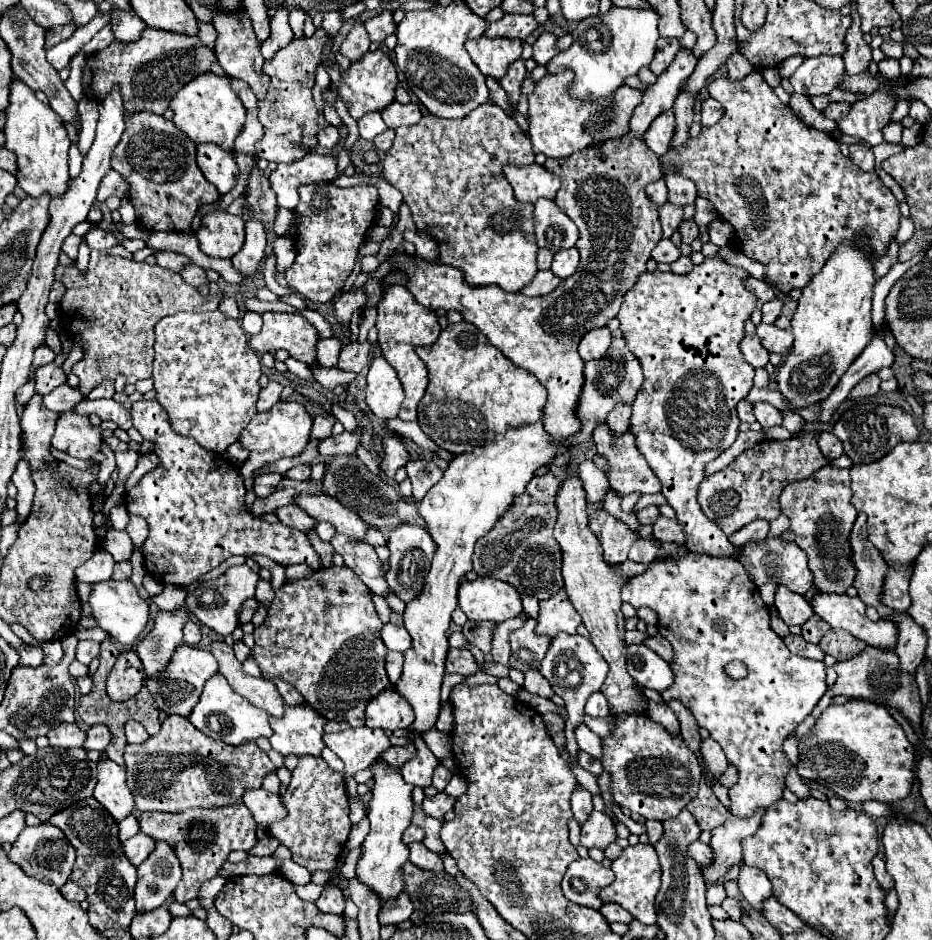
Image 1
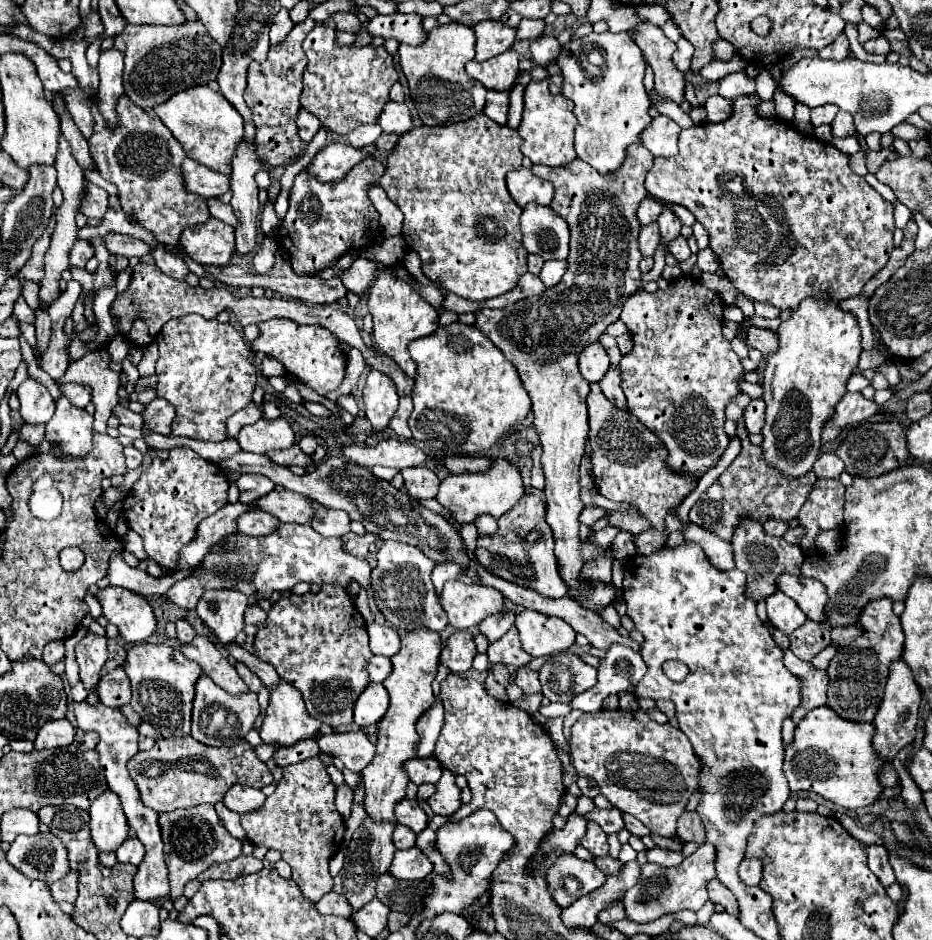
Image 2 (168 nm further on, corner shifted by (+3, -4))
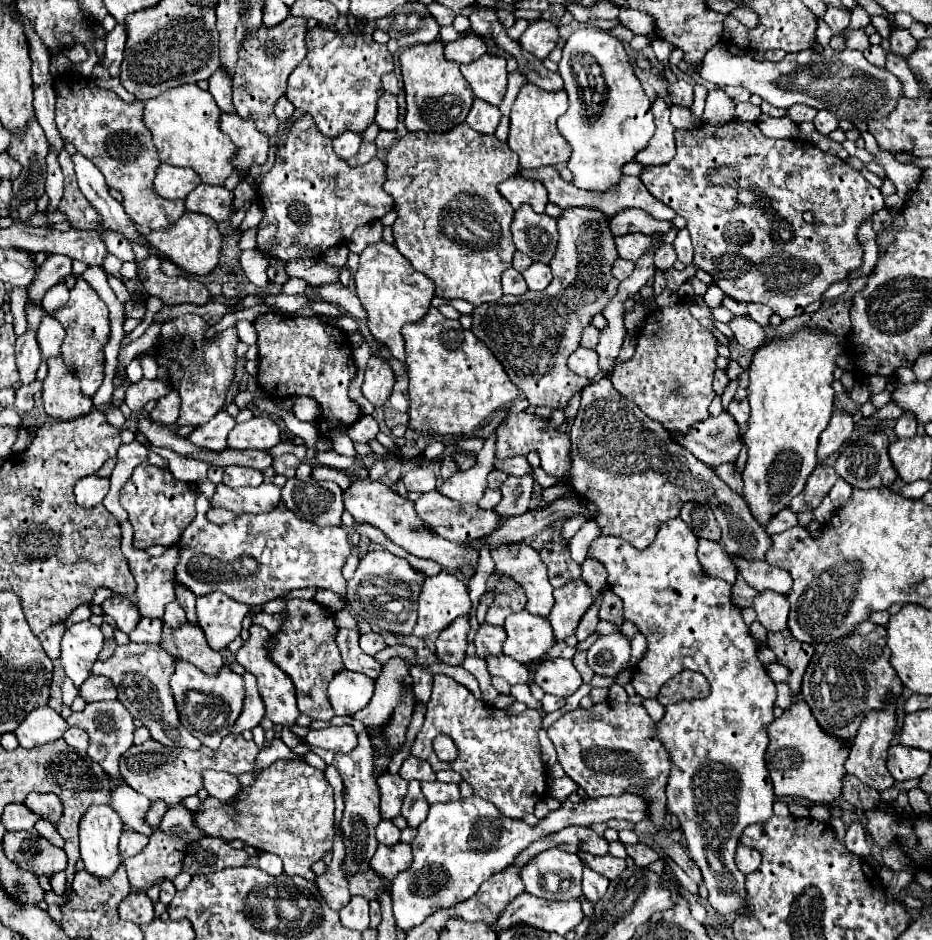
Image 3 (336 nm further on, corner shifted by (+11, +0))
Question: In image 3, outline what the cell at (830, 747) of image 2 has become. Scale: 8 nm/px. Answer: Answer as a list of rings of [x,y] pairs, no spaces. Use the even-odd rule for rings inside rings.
[[[798,700],[794,706],[790,706],[790,710],[784,710],[784,714],[780,718],[774,718],[772,724],[766,726],[770,744],[766,750],[766,766],[774,784],[774,794],[776,796],[794,796],[794,798],[804,798],[810,800],[814,804],[824,804],[824,802],[832,802],[842,794],[842,778],[846,774],[844,770],[844,760],[850,752],[850,746],[844,746],[844,742],[840,742],[838,738],[830,738],[814,720],[810,708],[806,706],[804,700]]]

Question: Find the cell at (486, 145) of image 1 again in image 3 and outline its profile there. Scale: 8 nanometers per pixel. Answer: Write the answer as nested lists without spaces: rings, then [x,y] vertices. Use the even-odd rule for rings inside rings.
[[[460,124],[446,134],[408,132],[388,150],[386,168],[388,182],[384,190],[394,198],[394,210],[398,214],[392,226],[394,244],[416,270],[436,282],[434,294],[448,300],[462,298],[474,306],[502,298],[500,276],[512,266],[512,254],[516,252],[510,234],[514,210],[496,186],[518,172],[518,154],[496,136],[476,134],[468,124]]]

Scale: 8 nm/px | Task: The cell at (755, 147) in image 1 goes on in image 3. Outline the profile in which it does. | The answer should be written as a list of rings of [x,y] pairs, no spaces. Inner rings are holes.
[[[732,120],[724,126],[712,126],[702,122],[698,128],[694,130],[676,130],[676,156],[672,158],[672,162],[664,164],[664,166],[650,166],[644,168],[644,172],[640,174],[644,186],[648,188],[648,192],[658,198],[660,202],[664,202],[666,206],[670,206],[678,216],[682,216],[686,220],[686,230],[690,232],[692,238],[692,246],[694,246],[694,264],[708,272],[714,280],[714,284],[730,298],[738,300],[738,302],[758,302],[758,304],[766,304],[770,306],[780,318],[792,318],[796,314],[802,314],[804,308],[816,300],[822,298],[822,294],[828,290],[830,284],[844,280],[852,270],[860,268],[862,264],[862,246],[856,240],[856,228],[870,218],[876,210],[880,210],[884,206],[884,198],[882,192],[878,188],[874,188],[870,182],[864,180],[864,176],[854,170],[852,166],[848,166],[844,160],[840,160],[838,156],[826,154],[822,152],[818,146],[804,142],[804,140],[776,140],[776,138],[766,138],[760,128],[756,124],[750,122],[740,122],[740,120]],[[806,210],[812,210],[814,214],[814,222],[808,224],[802,214]]]

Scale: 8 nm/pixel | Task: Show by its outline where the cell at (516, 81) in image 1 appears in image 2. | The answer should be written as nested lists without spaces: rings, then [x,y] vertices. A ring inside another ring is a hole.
[[[488,90],[486,94],[486,108],[484,114],[492,118],[498,124],[506,124],[508,116],[508,100],[510,100],[510,90],[498,92],[498,90]]]

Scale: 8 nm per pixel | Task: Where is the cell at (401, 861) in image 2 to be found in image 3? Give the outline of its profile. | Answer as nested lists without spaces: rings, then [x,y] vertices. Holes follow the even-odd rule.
[[[398,842],[394,846],[380,844],[378,850],[374,852],[374,858],[370,860],[370,866],[374,872],[392,880],[396,874],[408,870],[410,862],[412,862],[412,848],[408,844]]]

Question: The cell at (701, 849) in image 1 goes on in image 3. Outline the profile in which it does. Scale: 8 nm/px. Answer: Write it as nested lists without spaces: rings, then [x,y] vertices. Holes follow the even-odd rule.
[[[638,842],[634,846],[626,844],[626,852],[634,860],[634,864],[638,864],[638,866],[648,866],[648,864],[652,864],[652,862],[658,860],[658,854],[650,846],[646,846],[642,842]]]

